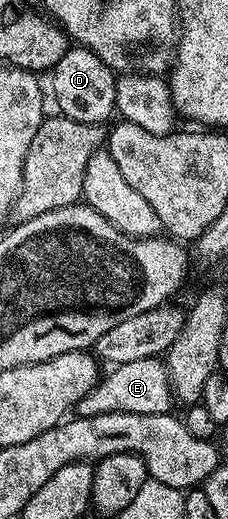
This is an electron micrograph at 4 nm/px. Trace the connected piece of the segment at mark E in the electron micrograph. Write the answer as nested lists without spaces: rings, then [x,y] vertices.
[[[159,357],[143,358],[142,360],[130,360],[130,364],[109,369],[96,383],[94,389],[75,406],[74,410],[79,417],[98,416],[106,412],[138,412],[139,414],[166,414],[173,409],[172,385],[168,379],[168,367]]]

